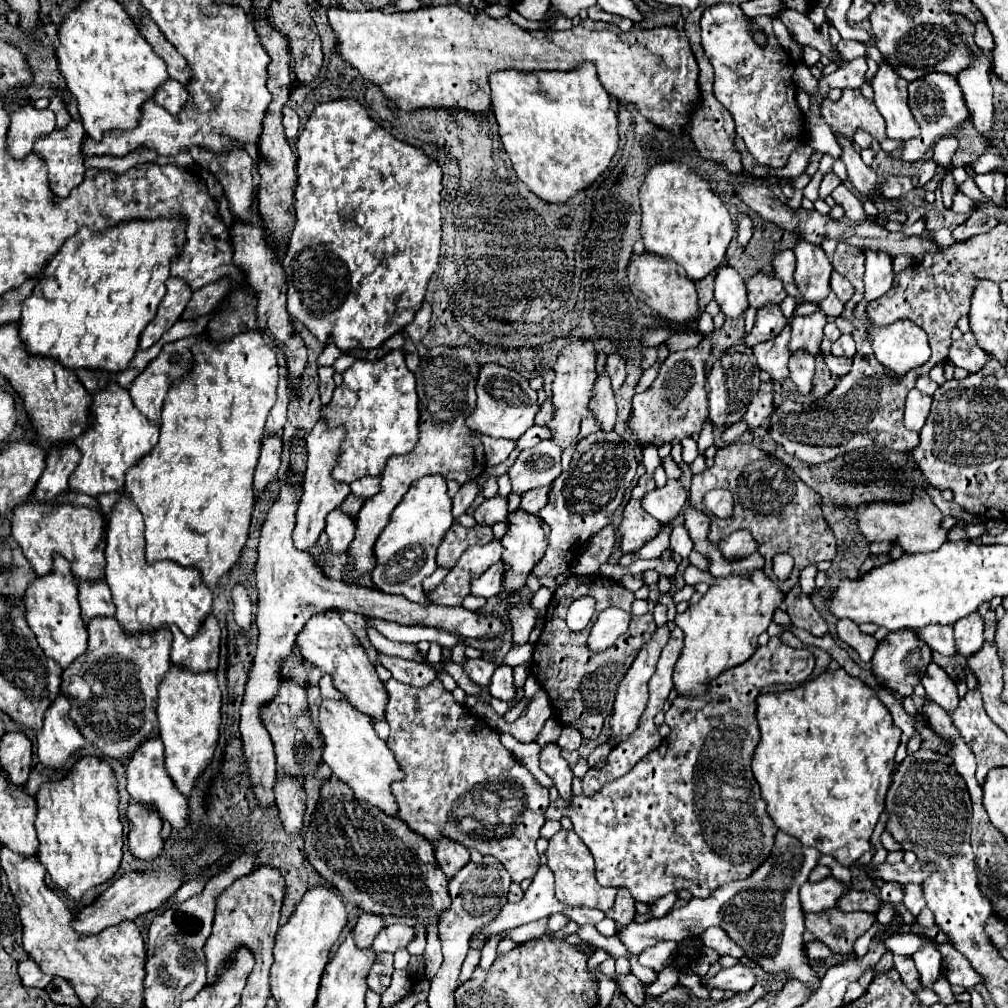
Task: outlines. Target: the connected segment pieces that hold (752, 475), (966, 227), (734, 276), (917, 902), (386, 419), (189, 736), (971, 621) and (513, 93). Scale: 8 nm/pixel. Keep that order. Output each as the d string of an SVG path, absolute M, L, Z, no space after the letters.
M727 445L717 449L715 465L707 467L703 473L693 475L689 505L697 511L701 511L701 487L723 487L733 493L735 509L729 519L715 519L711 521L711 533L709 539L719 545L719 541L737 531L737 529L749 529L759 543L759 551L765 557L765 571L771 571L773 555L777 553L789 553L795 559L793 573L787 581L779 581L777 587L787 593L791 591L799 581L799 571L807 565L817 565L825 559L833 559L837 553L835 537L823 519L821 513L821 497L807 487L785 463L781 463L777 457L771 457L763 453L761 449L753 445Z
M973 211L965 223L961 223L959 227L953 229L953 237L957 241L965 241L967 237L975 237L979 233L987 233L995 225L997 225L995 217L987 217L981 211Z
M723 267L715 277L715 301L721 307L721 313L731 319L739 319L747 309L747 287L739 273L731 267Z
M907 883L907 885L905 885L903 903L905 903L905 907L909 909L909 913L911 913L913 917L917 917L917 915L927 907L927 903L923 901L923 889L921 889L921 885L917 885L917 883Z
M397 349L375 363L355 361L355 365L343 371L343 385L335 389L331 403L321 409L321 415L327 415L333 425L347 427L347 439L333 477L353 483L365 475L381 475L389 457L405 455L415 447L419 433L415 375L405 365L405 353Z
M171 667L159 685L159 737L163 733L165 769L175 789L191 797L197 779L211 765L221 727L221 691L215 673L187 673Z
M973 613L971 617L963 617L963 621L957 621L953 629L955 629L955 647L959 655L971 657L983 647L985 643L983 619L979 617L979 613Z
M585 63L577 71L497 71L489 77L493 113L499 123L503 147L513 163L517 177L543 201L567 203L579 191L591 187L605 173L619 149L619 107L603 89L595 65Z

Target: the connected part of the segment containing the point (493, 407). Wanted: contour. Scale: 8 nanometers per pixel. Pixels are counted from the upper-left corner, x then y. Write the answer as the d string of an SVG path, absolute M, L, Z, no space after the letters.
M485 363L479 367L479 381L475 385L475 391L477 391L477 407L467 417L467 425L473 431L485 433L489 437L519 439L529 427L535 425L533 419L539 411L537 393L529 387L529 381L521 377L517 371L497 363Z

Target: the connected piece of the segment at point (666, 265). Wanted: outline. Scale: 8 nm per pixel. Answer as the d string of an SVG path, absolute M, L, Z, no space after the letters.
M643 253L631 259L627 277L629 277L631 293L639 301L649 305L655 311L655 315L661 317L663 321L681 327L699 315L699 297L695 293L695 283L687 279L687 273L683 273L683 267L677 265L675 261L667 261L653 253Z

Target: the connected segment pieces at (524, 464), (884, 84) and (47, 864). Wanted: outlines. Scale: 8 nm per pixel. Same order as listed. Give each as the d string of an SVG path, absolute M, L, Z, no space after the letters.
M545 439L535 447L521 451L517 461L507 471L515 493L547 487L555 481L555 477L559 477L559 473L561 449L551 439Z
M885 61L879 63L871 87L875 89L875 105L887 121L889 139L913 139L919 135L919 125L907 105L907 81Z
M83 757L63 781L43 783L35 799L35 829L41 843L37 859L55 879L55 885L79 901L85 891L113 879L123 855L123 825L119 821L117 781L111 767L97 757Z

